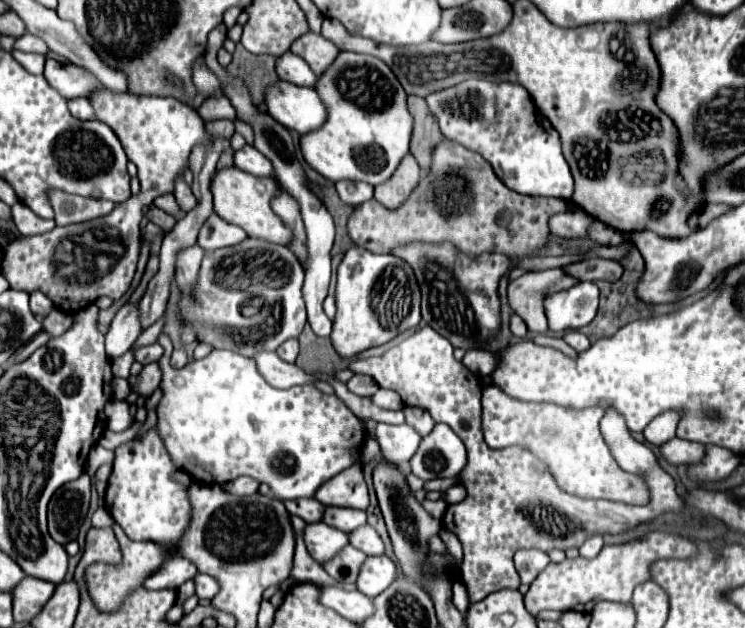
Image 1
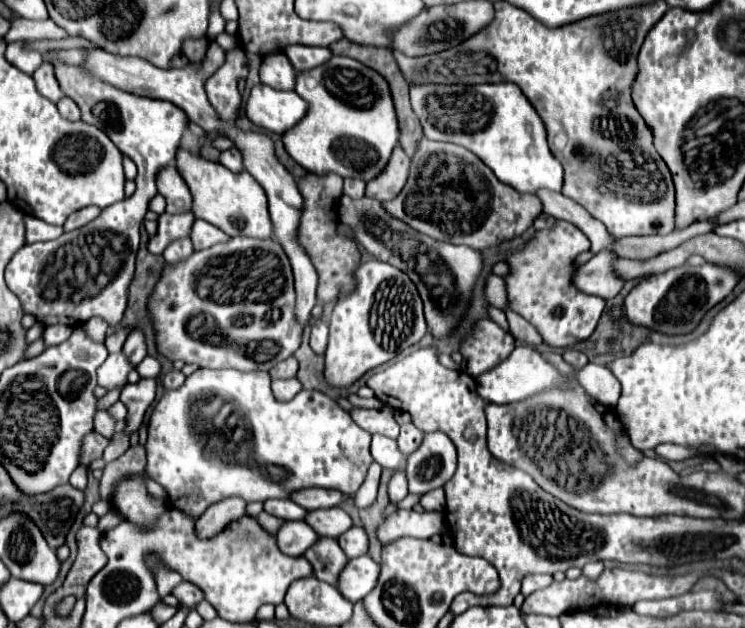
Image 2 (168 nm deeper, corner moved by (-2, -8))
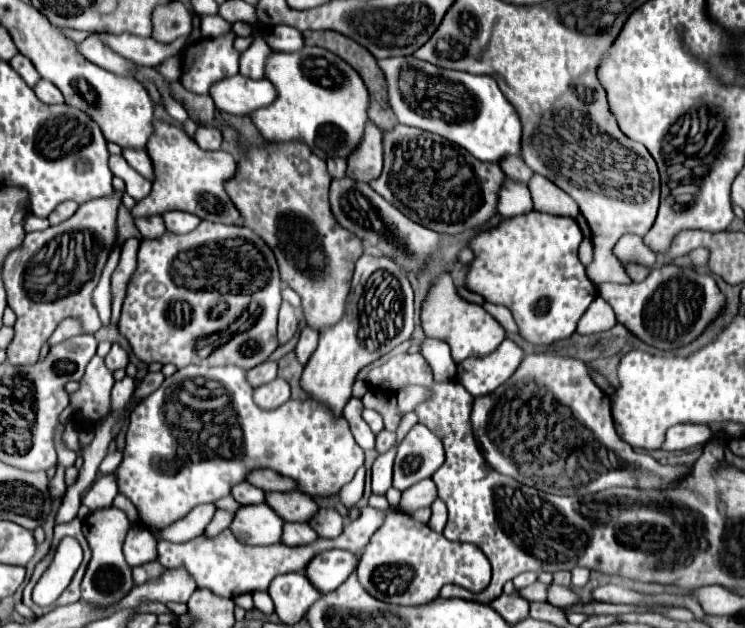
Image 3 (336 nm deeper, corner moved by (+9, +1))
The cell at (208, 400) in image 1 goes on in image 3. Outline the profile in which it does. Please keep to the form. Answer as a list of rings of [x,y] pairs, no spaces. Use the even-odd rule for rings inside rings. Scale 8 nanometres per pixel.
[[[186,366],[174,372],[162,382],[162,386],[152,392],[142,404],[138,404],[130,414],[130,426],[126,430],[126,446],[120,466],[112,472],[118,484],[118,492],[124,494],[138,510],[138,520],[144,528],[166,528],[168,524],[180,520],[198,504],[210,504],[218,498],[230,494],[236,482],[244,482],[246,474],[254,468],[270,468],[282,476],[292,478],[300,492],[316,496],[334,496],[344,484],[348,484],[356,470],[364,464],[364,452],[352,438],[348,422],[344,418],[334,418],[332,412],[314,400],[288,400],[276,410],[260,410],[252,400],[252,386],[246,382],[246,372],[238,366],[200,370],[198,366]],[[204,378],[214,380],[224,390],[222,394],[212,394],[212,398],[190,396],[184,390],[184,380]]]

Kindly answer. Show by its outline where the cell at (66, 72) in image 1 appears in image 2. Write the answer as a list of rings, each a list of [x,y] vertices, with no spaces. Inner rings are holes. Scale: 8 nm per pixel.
[[[43,63],[43,65],[39,67],[39,71],[33,73],[33,79],[35,79],[35,83],[37,83],[39,93],[41,93],[43,97],[47,97],[49,101],[57,103],[59,99],[65,97],[65,93],[63,93],[61,87],[59,87],[59,81],[57,81],[57,77],[55,77],[55,71],[53,71],[53,65],[51,65],[51,63]]]

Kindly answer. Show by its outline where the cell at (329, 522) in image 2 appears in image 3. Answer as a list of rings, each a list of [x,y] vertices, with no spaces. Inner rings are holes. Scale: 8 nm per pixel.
[[[298,490],[268,492],[266,504],[272,506],[272,510],[286,522],[308,522],[308,518],[312,518],[312,514],[318,510],[318,504]]]

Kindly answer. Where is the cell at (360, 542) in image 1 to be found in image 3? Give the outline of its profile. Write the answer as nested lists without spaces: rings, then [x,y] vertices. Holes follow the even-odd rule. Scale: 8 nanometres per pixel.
[[[318,508],[308,524],[322,538],[336,538],[344,528],[344,518],[334,508]]]

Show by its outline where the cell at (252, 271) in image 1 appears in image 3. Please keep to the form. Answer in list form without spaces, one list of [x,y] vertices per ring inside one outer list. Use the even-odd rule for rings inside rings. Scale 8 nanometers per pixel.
[[[202,220],[196,230],[188,232],[188,234],[162,234],[160,238],[148,240],[144,238],[140,242],[140,250],[138,250],[138,262],[136,262],[136,270],[128,282],[126,288],[126,298],[122,302],[122,314],[120,314],[120,322],[118,322],[118,330],[120,334],[130,342],[132,352],[136,354],[136,358],[140,358],[146,364],[152,362],[160,362],[160,364],[174,364],[176,368],[184,368],[188,364],[196,364],[196,366],[240,366],[242,370],[252,370],[254,366],[262,364],[276,348],[278,348],[278,338],[276,338],[276,322],[278,322],[278,310],[280,310],[280,274],[278,274],[278,264],[276,258],[272,254],[272,250],[266,246],[266,242],[262,238],[258,238],[252,230],[244,228],[244,226],[230,226],[230,224],[216,224],[210,220]],[[224,302],[226,304],[226,312],[222,312],[218,318],[210,318],[210,310]]]

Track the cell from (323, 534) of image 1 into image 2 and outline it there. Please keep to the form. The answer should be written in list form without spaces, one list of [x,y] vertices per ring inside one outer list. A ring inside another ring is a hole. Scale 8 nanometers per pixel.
[[[285,523],[277,531],[277,543],[279,549],[291,557],[303,555],[309,547],[313,547],[321,537],[313,531],[307,523]]]

